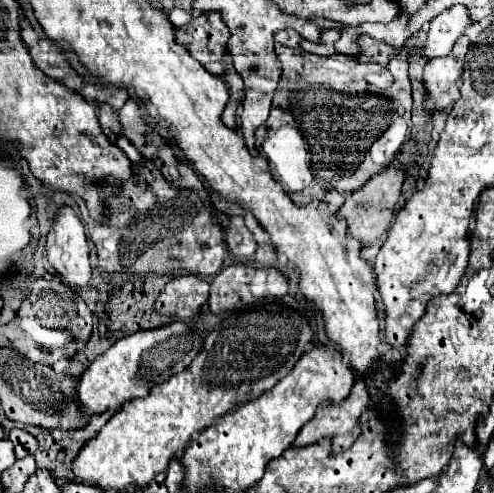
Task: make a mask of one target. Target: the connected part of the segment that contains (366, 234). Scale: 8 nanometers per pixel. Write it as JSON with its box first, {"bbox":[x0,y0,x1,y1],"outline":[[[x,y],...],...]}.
{"bbox":[337,164,405,244],"outline":[[[389,164],[385,166],[379,174],[375,174],[363,188],[355,190],[345,198],[345,204],[339,208],[337,218],[345,218],[347,222],[347,234],[357,238],[363,244],[371,244],[375,238],[385,234],[391,228],[393,216],[395,216],[395,204],[401,196],[401,186],[403,186],[405,172],[401,164]]]}

